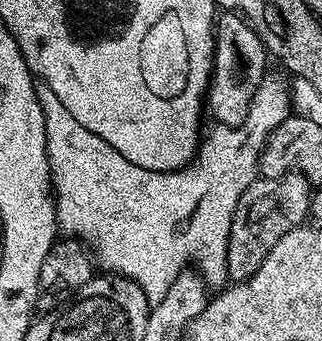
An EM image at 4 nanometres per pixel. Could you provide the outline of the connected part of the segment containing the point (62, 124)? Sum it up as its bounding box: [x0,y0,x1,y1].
[34,73,291,303]

